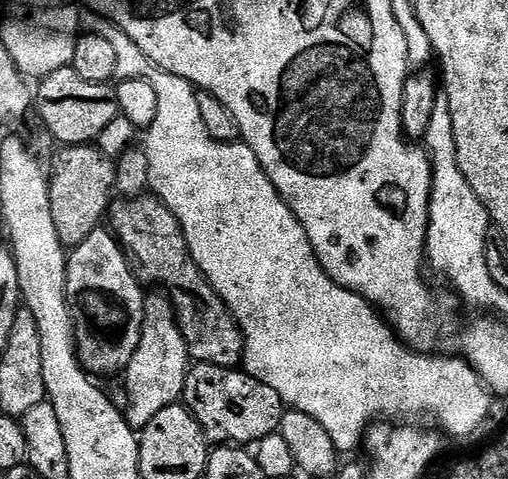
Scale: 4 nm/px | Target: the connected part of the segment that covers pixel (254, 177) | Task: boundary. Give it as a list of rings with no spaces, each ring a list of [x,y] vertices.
[[[101,16],[90,17],[94,18],[88,19],[87,22],[85,19],[85,29],[96,36],[104,36],[104,40],[109,40],[112,43],[112,48],[116,52],[118,78],[127,78],[128,80],[143,78],[148,80],[148,84],[152,84],[152,88],[156,88],[156,96],[160,99],[160,108],[156,108],[156,120],[152,120],[149,130],[145,131],[144,134],[144,138],[146,138],[144,149],[148,156],[148,176],[150,177],[149,189],[152,191],[153,197],[161,198],[162,203],[176,216],[176,220],[182,226],[182,234],[186,237],[186,243],[190,249],[190,255],[194,257],[194,262],[200,268],[202,275],[210,282],[211,288],[222,297],[224,304],[230,310],[230,315],[234,317],[235,322],[242,329],[242,339],[244,340],[242,366],[246,374],[260,380],[260,384],[268,384],[268,388],[273,388],[276,396],[280,396],[280,400],[289,409],[299,410],[305,416],[310,416],[313,420],[316,420],[328,432],[339,455],[342,456],[346,456],[349,450],[354,450],[357,446],[359,449],[363,445],[366,431],[379,420],[389,420],[394,424],[414,424],[422,420],[418,418],[427,414],[435,422],[433,425],[447,439],[470,438],[473,434],[481,435],[485,422],[491,419],[492,404],[490,406],[490,401],[492,401],[492,395],[469,362],[460,356],[438,358],[442,356],[431,356],[426,352],[411,350],[394,333],[385,317],[371,303],[359,294],[354,294],[342,286],[337,286],[324,272],[322,265],[319,264],[316,252],[308,240],[308,232],[304,232],[300,220],[296,220],[296,216],[290,211],[286,201],[280,197],[278,189],[272,184],[272,180],[268,180],[268,176],[263,172],[260,160],[256,160],[252,148],[248,148],[245,142],[241,140],[236,142],[212,140],[212,136],[208,136],[208,128],[204,128],[204,120],[200,120],[199,91],[195,86],[188,80],[184,80],[180,76],[172,76],[172,72],[166,72],[156,64],[152,64],[152,60],[148,60],[148,56],[144,56],[144,52],[140,52],[140,48],[136,48],[134,41],[113,22]]]

